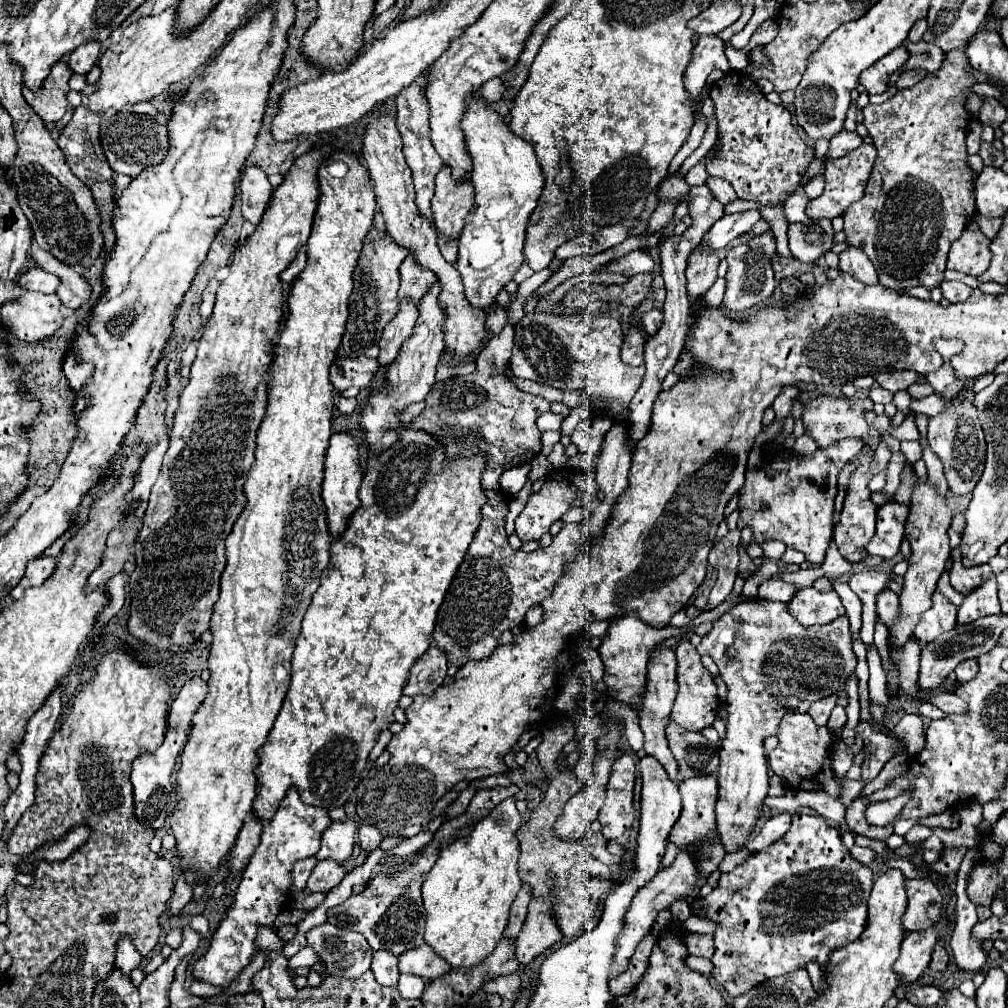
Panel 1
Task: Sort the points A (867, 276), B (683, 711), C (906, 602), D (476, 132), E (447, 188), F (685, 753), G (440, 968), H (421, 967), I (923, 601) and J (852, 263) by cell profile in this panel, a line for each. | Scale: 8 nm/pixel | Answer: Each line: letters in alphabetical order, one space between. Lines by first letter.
A J
B
C I
D
E
F
G H

